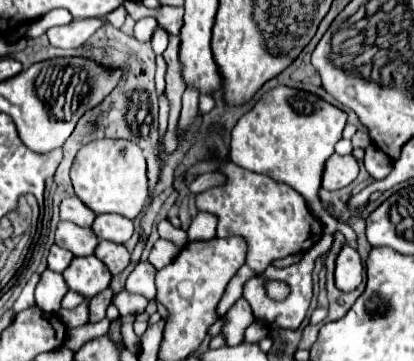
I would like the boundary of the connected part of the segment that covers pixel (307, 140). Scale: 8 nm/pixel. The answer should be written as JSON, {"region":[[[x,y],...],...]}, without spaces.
{"region":[[[276,86],[268,90],[234,126],[230,160],[242,168],[266,174],[276,182],[284,182],[296,188],[296,192],[306,198],[312,214],[322,220],[324,232],[342,232],[346,240],[356,242],[356,232],[348,224],[338,224],[330,214],[326,214],[318,200],[324,164],[334,154],[336,142],[342,138],[346,118],[348,114],[344,110],[312,92],[296,90],[290,86]]]}

